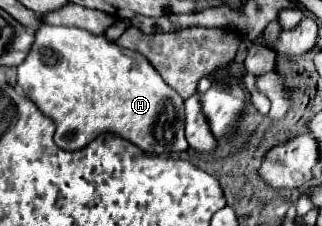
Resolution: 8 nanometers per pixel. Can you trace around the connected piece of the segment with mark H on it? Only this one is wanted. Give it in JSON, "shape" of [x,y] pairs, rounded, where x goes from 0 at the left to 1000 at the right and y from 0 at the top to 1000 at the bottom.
{"shape":[[[124,115],[112,177],[81,265],[56,292],[56,372],[75,416],[174,549],[168,628],[199,664],[248,664],[317,584],[360,584],[447,673],[534,681],[584,664],[571,611],[571,442],[522,381],[484,301],[429,230],[342,186],[329,159],[298,159],[255,124]]]}

